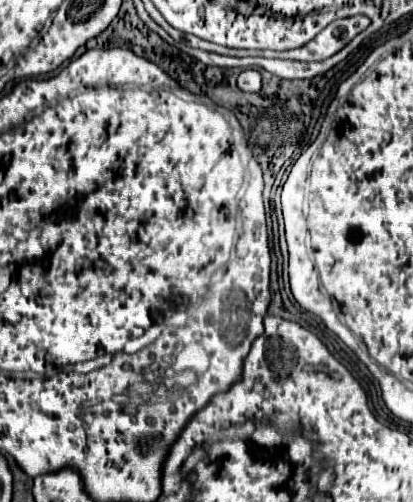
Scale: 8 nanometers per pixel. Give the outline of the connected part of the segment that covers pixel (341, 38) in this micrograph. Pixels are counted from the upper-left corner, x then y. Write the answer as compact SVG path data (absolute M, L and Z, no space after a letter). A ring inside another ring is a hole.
M350 16L332 22L326 26L312 42L308 42L302 48L290 50L290 52L278 52L278 58L284 60L300 60L300 62L310 62L310 60L326 60L340 52L356 34L366 30L370 20L366 16Z

